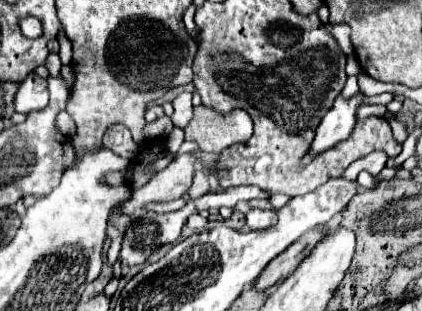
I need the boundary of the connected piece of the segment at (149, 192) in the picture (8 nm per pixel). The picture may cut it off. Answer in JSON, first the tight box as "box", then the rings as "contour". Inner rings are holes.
{"box":[121,154,197,214],"contour":[[[195,154],[177,156],[165,170],[151,178],[147,186],[135,190],[131,198],[121,206],[121,212],[133,214],[135,210],[143,208],[149,202],[169,202],[181,198],[191,188],[195,162],[197,162]]]}

